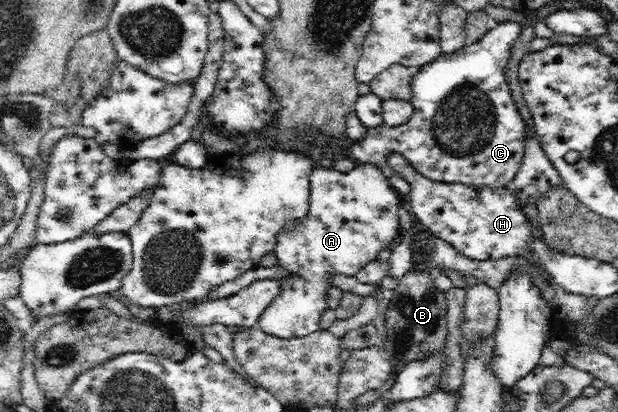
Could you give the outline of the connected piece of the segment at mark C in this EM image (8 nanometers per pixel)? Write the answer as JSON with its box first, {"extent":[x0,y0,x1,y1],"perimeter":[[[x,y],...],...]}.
{"extent":[346,20,528,189],"perimeter":[[[513,20],[498,22],[495,28],[489,29],[485,34],[483,34],[483,38],[481,38],[481,40],[477,40],[477,42],[469,42],[468,44],[465,44],[461,50],[457,50],[457,52],[453,52],[451,54],[442,52],[431,62],[414,70],[411,80],[411,102],[414,111],[411,118],[409,118],[405,124],[401,124],[399,126],[389,126],[385,123],[380,126],[375,126],[375,128],[368,128],[367,126],[367,134],[365,134],[365,138],[363,138],[361,142],[355,142],[355,144],[350,143],[347,146],[346,153],[352,159],[355,158],[365,164],[374,164],[377,168],[381,169],[381,172],[383,172],[383,165],[386,163],[386,156],[389,153],[399,153],[409,161],[409,165],[413,166],[417,172],[421,173],[424,177],[437,182],[463,183],[464,185],[469,185],[475,188],[481,188],[482,186],[491,187],[493,189],[507,187],[515,178],[515,173],[518,171],[518,168],[522,163],[528,130],[526,122],[522,117],[522,114],[518,111],[516,102],[513,100],[512,91],[510,90],[508,80],[506,79],[506,68],[509,64],[511,45],[519,36],[521,29],[521,23]]]}

